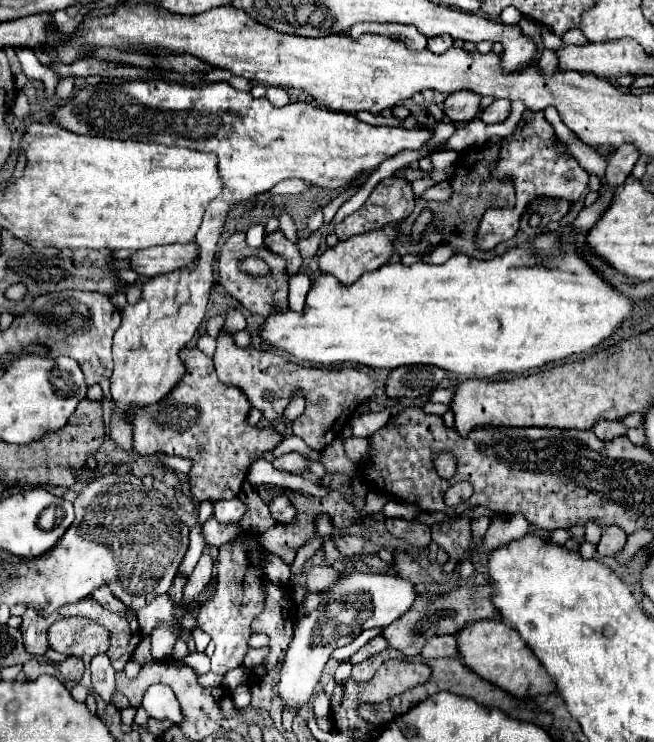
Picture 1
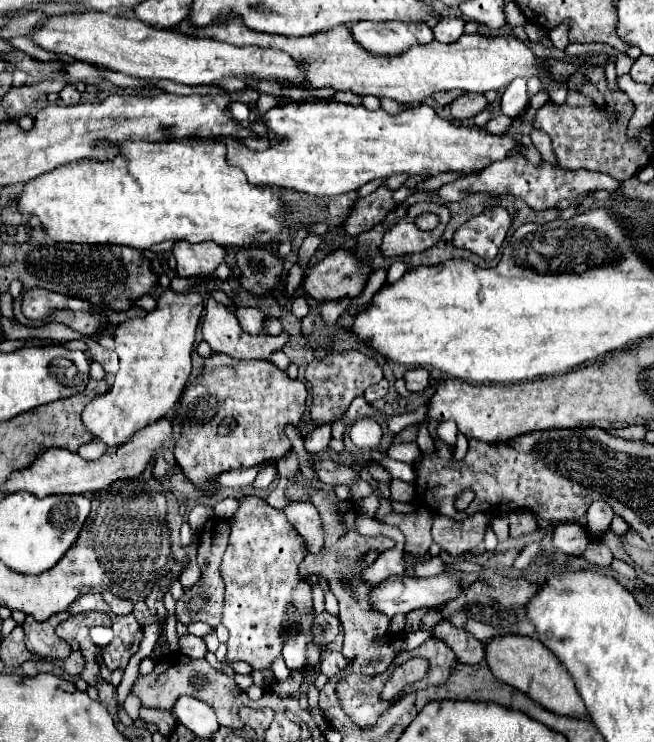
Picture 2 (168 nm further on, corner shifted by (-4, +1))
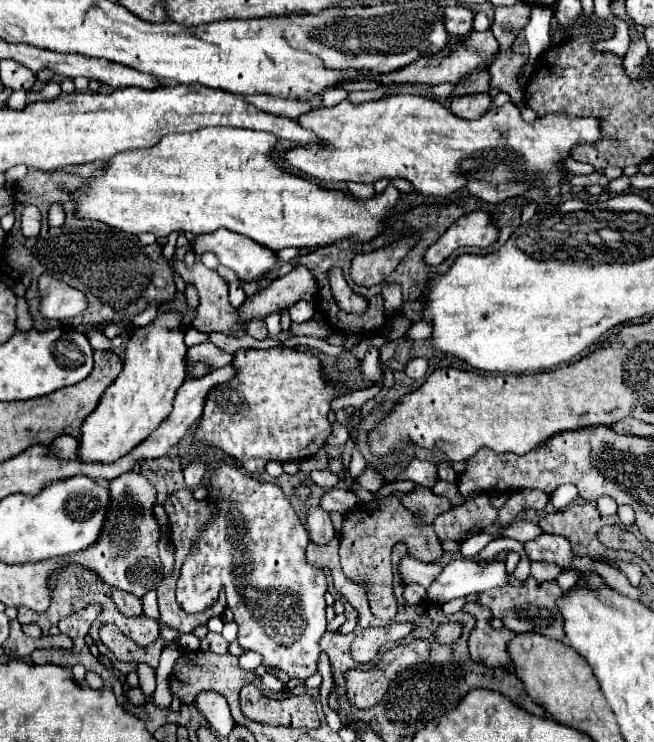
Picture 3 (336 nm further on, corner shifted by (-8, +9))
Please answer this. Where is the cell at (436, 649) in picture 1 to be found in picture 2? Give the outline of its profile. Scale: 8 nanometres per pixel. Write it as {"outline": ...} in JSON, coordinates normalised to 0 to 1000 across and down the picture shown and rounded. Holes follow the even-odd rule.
{"outline":[[[688,837],[670,840],[664,845],[664,858],[676,861],[697,880],[697,885],[716,896],[731,896],[731,894],[740,894],[743,888],[740,867],[722,858],[722,853],[691,842]]]}

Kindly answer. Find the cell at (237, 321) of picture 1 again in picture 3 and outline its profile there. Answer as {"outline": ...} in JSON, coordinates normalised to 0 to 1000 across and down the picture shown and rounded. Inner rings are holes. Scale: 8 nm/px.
{"outline":[[[382,430],[376,438],[376,449],[385,451],[388,457],[407,457],[410,454],[410,443],[404,430]]]}

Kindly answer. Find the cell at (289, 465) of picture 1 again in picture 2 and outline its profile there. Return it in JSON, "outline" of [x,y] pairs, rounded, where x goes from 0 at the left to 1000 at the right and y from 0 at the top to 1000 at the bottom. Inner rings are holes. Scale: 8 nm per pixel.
{"outline":[[[474,613],[474,621],[489,643],[489,651],[498,656],[514,656],[514,654],[535,656],[538,651],[544,651],[550,646],[550,640],[538,629],[514,627],[508,621],[483,621],[480,613]]]}

